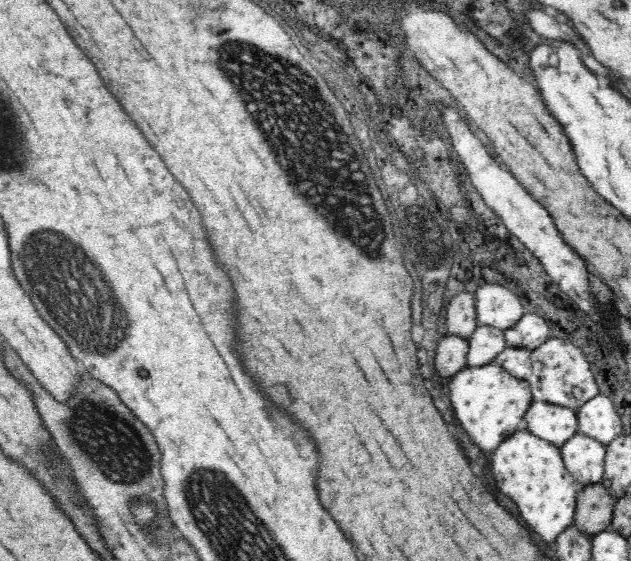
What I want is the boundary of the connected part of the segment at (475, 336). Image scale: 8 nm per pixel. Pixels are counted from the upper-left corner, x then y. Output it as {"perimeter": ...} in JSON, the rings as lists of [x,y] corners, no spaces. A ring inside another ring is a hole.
{"perimeter":[[[482,324],[477,325],[467,341],[469,351],[466,360],[472,368],[493,363],[496,356],[507,347],[503,331]]]}

